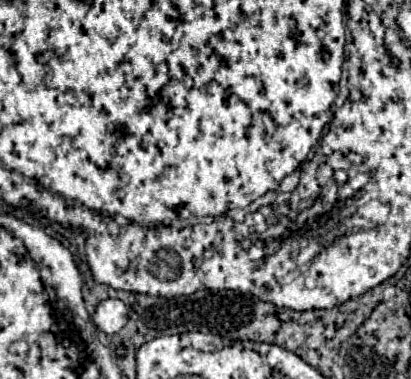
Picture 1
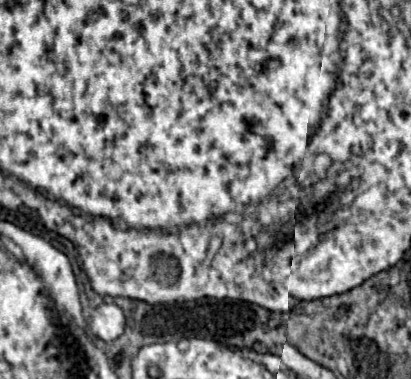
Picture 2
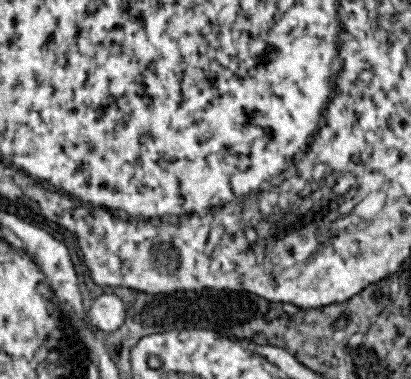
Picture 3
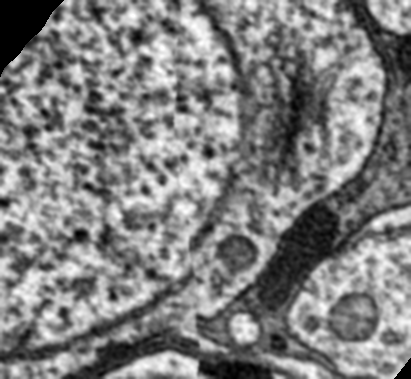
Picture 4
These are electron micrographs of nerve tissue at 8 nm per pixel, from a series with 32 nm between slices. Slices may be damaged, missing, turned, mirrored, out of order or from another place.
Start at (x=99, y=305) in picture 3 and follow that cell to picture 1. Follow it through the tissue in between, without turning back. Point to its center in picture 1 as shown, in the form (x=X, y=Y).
(x=111, y=316)

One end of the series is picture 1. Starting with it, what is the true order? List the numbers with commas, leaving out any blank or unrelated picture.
1, 4, 2, 3

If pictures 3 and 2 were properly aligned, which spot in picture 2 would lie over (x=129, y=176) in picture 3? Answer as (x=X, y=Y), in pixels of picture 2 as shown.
(x=129, y=185)

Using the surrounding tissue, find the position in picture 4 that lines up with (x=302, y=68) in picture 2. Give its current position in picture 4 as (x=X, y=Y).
(x=163, y=47)

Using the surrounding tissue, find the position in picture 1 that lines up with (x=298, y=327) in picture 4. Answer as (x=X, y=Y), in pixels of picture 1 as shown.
(x=144, y=356)

